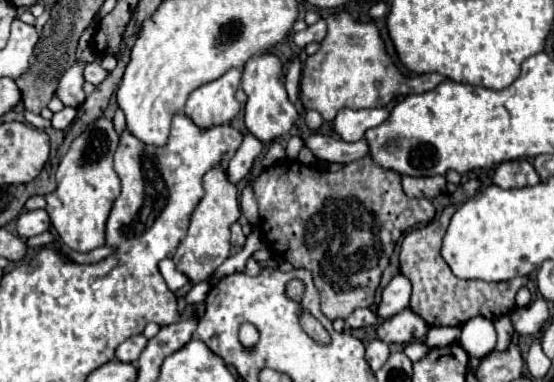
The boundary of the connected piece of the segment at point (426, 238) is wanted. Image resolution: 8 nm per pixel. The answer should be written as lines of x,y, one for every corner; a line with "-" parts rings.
447,206
437,218
427,226
409,230
401,244
401,274
405,274
413,284
411,310
421,316
429,326
463,326
473,316
485,316
497,320
515,308
515,294
527,284
527,276
513,278
507,282
483,282
483,280
461,280
457,278
439,254
441,240
449,226
455,206

